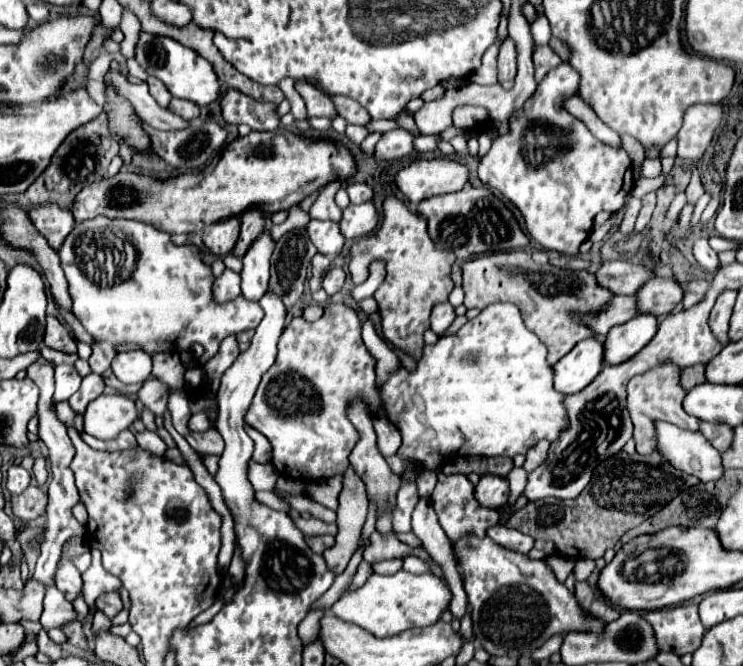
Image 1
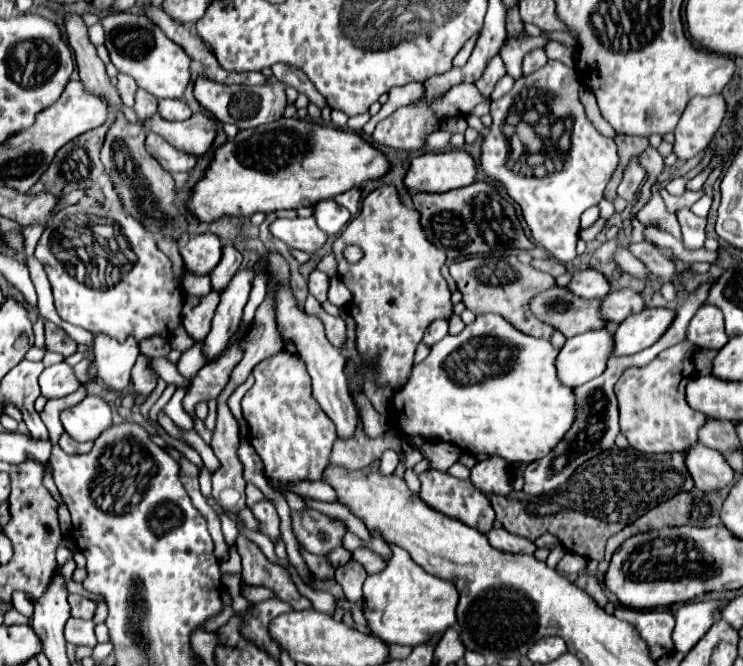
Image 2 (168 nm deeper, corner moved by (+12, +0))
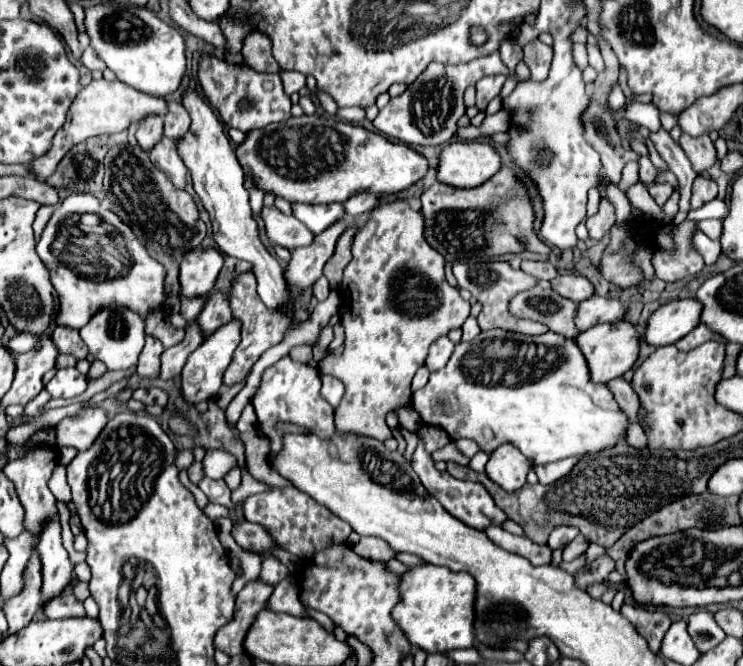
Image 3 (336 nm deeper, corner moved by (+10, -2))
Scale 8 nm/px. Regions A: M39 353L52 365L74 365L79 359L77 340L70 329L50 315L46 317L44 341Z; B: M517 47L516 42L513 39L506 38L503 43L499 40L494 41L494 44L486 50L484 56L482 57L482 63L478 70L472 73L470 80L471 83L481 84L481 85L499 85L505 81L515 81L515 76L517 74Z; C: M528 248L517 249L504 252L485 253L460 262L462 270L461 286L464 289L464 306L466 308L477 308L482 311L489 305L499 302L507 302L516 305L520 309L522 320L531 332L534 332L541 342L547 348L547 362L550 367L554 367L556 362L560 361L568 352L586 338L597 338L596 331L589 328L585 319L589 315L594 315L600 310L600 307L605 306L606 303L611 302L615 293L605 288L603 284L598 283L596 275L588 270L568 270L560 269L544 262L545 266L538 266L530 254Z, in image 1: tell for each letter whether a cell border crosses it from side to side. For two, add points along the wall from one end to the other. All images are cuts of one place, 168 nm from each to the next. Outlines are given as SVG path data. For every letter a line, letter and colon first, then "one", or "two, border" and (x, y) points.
A: two, border (43, 345), (64, 352), (76, 353)
B: two, border (500, 43), (496, 56), (497, 79), (500, 83)
C: one

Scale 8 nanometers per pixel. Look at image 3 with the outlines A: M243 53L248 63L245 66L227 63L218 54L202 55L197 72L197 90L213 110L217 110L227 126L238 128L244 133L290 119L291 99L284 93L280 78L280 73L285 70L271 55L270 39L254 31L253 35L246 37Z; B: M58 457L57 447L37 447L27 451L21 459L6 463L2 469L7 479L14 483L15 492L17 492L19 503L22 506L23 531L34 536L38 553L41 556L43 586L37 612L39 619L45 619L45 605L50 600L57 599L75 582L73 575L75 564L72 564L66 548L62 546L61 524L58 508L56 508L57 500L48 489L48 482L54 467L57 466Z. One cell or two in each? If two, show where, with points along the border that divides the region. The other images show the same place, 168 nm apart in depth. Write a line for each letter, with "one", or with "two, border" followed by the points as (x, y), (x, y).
A: two, border (248, 64), (255, 71), (277, 73), (279, 75)
B: two, border (57, 515), (55, 514), (45, 524), (36, 542)

